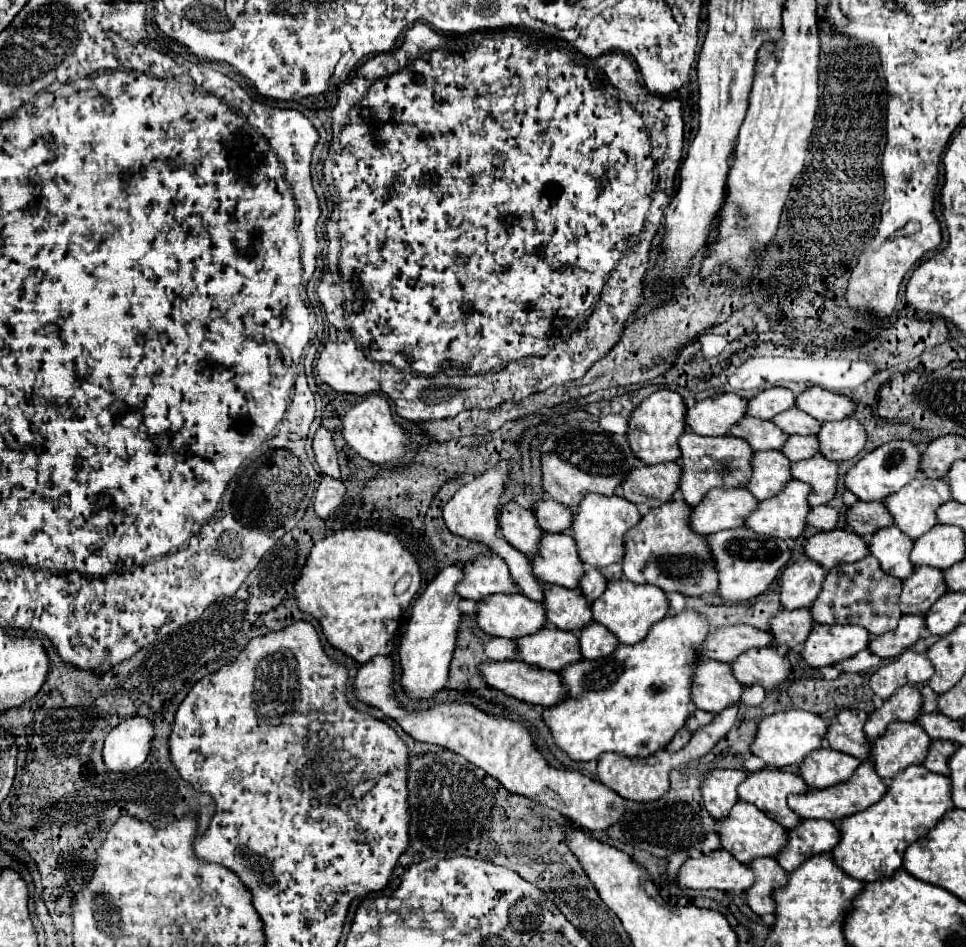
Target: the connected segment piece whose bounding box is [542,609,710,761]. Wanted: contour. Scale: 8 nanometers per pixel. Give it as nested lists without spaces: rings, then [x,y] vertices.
[[[688,609],[658,621],[646,639],[636,645],[618,645],[610,657],[594,661],[584,659],[576,665],[568,665],[560,675],[572,699],[544,709],[542,715],[556,739],[556,745],[574,761],[598,759],[608,751],[626,757],[650,757],[652,753],[662,751],[670,737],[674,737],[682,725],[686,725],[686,717],[694,711],[694,703],[690,701],[690,665],[696,663],[698,643],[706,639],[706,633],[710,633],[710,625],[704,613]]]

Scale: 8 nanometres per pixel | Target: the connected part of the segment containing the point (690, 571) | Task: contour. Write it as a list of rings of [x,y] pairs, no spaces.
[[[674,499],[650,509],[650,513],[626,533],[624,543],[626,555],[622,571],[632,583],[650,583],[666,593],[684,593],[690,597],[700,597],[718,587],[718,569],[710,563],[710,545],[706,545],[706,535],[690,529],[690,505],[684,499]]]

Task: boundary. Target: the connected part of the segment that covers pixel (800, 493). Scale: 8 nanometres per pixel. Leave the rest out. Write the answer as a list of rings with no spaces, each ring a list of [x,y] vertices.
[[[790,481],[776,497],[760,501],[758,509],[746,517],[746,527],[778,539],[798,539],[808,525],[808,495],[810,485],[802,481]]]

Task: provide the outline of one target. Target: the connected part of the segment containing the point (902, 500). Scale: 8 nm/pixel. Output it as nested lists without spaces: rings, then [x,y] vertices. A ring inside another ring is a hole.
[[[916,477],[898,493],[892,493],[884,505],[894,515],[894,523],[906,535],[918,539],[938,523],[936,509],[950,499],[950,485],[944,479]]]

